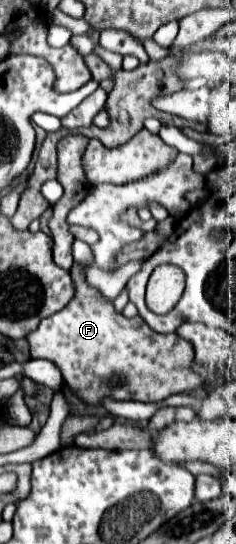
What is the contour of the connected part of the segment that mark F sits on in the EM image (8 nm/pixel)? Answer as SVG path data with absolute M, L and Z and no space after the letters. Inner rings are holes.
M73 263L71 267L71 277L75 283L75 297L69 301L65 309L59 313L43 319L35 331L27 335L29 341L29 353L33 359L49 359L53 361L63 375L63 381L67 387L85 403L89 405L101 405L103 399L115 399L115 401L143 401L143 403L159 403L167 399L169 395L177 393L195 393L207 381L197 375L191 369L191 355L193 355L193 345L179 335L157 335L153 329L147 327L147 323L141 317L127 319L121 313L115 311L113 301L105 299L101 291L97 291L93 285L87 283L85 279L85 265L83 263ZM109 379L121 379L119 385L111 385Z

